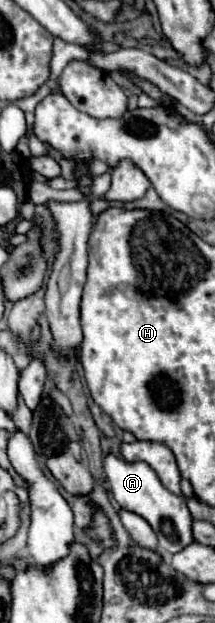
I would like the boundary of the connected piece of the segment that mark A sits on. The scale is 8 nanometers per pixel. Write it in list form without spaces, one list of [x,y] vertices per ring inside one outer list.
[[[108,455],[104,457],[104,473],[106,481],[110,485],[110,491],[114,499],[120,503],[122,509],[134,511],[140,517],[144,517],[154,533],[158,535],[158,547],[160,553],[168,553],[172,549],[184,549],[190,543],[194,543],[192,535],[192,515],[186,507],[186,501],[174,493],[170,493],[158,479],[158,475],[146,465],[146,463],[124,463],[120,457]]]

